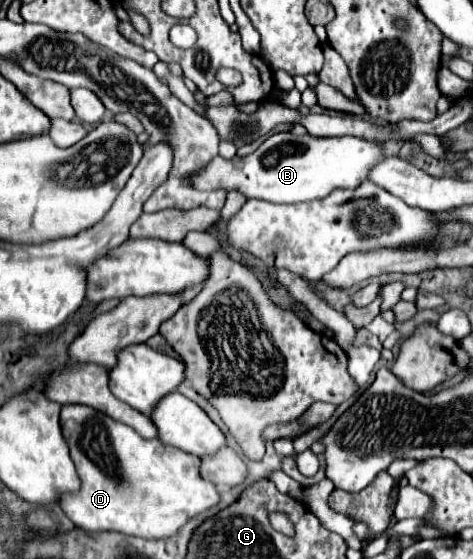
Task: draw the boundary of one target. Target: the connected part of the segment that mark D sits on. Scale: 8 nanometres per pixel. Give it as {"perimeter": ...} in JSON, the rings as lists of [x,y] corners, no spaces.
{"perimeter":[[[63,405],[61,431],[69,445],[81,487],[71,495],[63,495],[63,499],[59,499],[59,507],[75,525],[87,531],[121,531],[125,535],[137,535],[143,539],[165,539],[173,535],[189,517],[209,509],[219,501],[215,485],[201,479],[199,459],[195,455],[179,451],[171,445],[163,445],[159,439],[143,439],[131,427],[91,407]]]}

